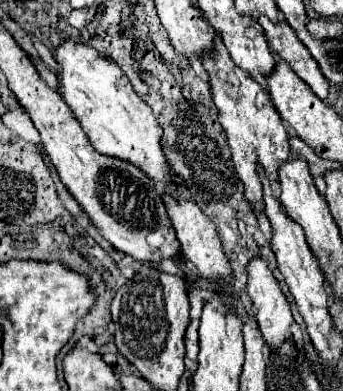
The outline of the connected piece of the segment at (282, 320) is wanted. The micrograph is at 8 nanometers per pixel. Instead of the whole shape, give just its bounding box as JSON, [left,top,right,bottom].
[248,256,292,348]

